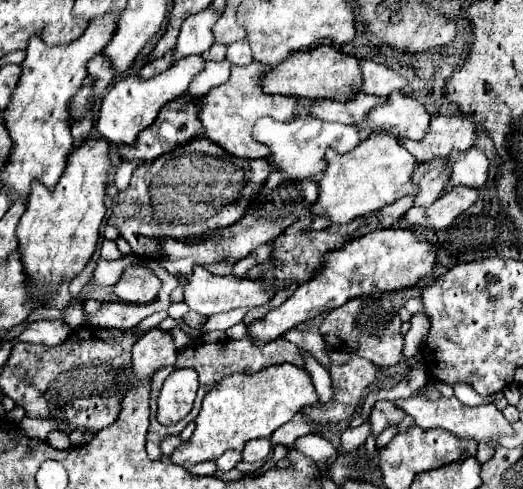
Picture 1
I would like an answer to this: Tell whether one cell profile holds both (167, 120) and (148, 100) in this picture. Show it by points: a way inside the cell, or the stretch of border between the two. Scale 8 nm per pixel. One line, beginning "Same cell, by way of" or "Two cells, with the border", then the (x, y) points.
Two cells, with the border (118, 145), (135, 143), (139, 132), (142, 132), (155, 122), (161, 108), (183, 95)

